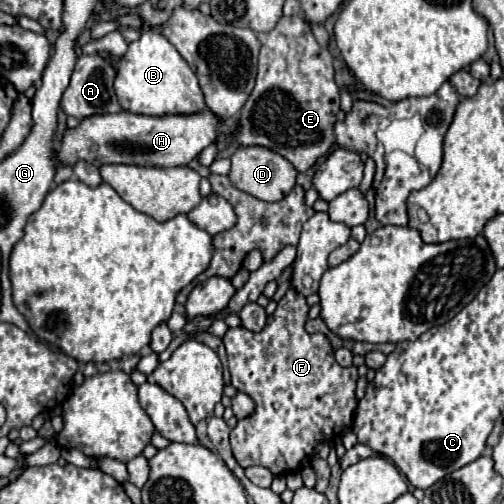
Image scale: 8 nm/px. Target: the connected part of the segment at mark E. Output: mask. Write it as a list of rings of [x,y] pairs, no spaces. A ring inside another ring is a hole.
[[[300,15],[282,17],[272,31],[258,33],[258,41],[262,43],[258,61],[258,79],[252,95],[248,97],[246,105],[238,115],[240,129],[234,135],[234,139],[240,145],[268,147],[286,157],[298,171],[308,171],[336,143],[334,125],[336,115],[340,113],[340,91],[338,85],[334,83],[332,55],[326,47],[318,45],[318,41],[310,31],[310,25]]]

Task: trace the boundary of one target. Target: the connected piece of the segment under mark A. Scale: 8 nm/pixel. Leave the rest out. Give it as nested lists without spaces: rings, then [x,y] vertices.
[[[80,55],[76,61],[76,71],[72,73],[70,85],[62,97],[62,111],[70,117],[76,117],[78,121],[102,113],[120,113],[122,107],[116,99],[112,85],[114,77],[116,77],[116,69],[110,65],[106,55]]]

